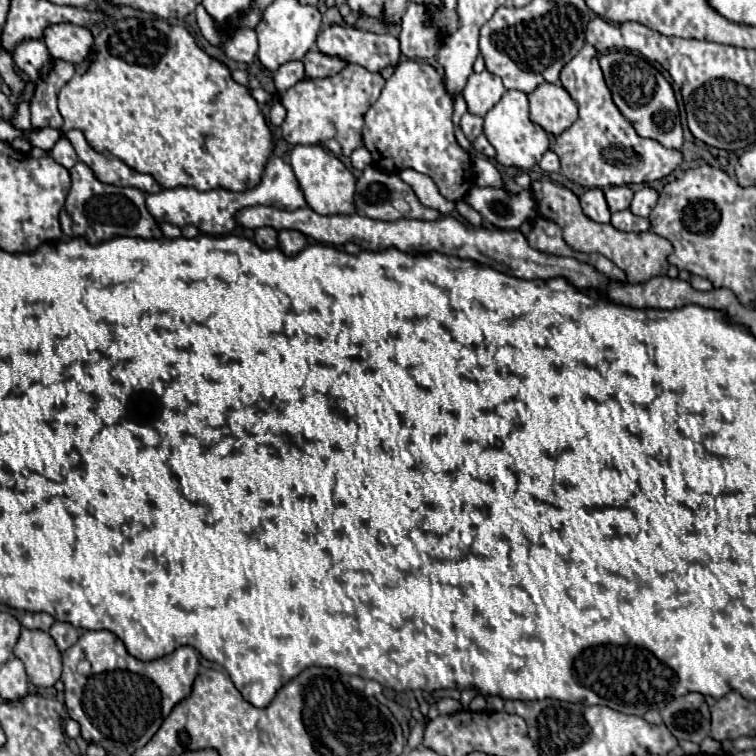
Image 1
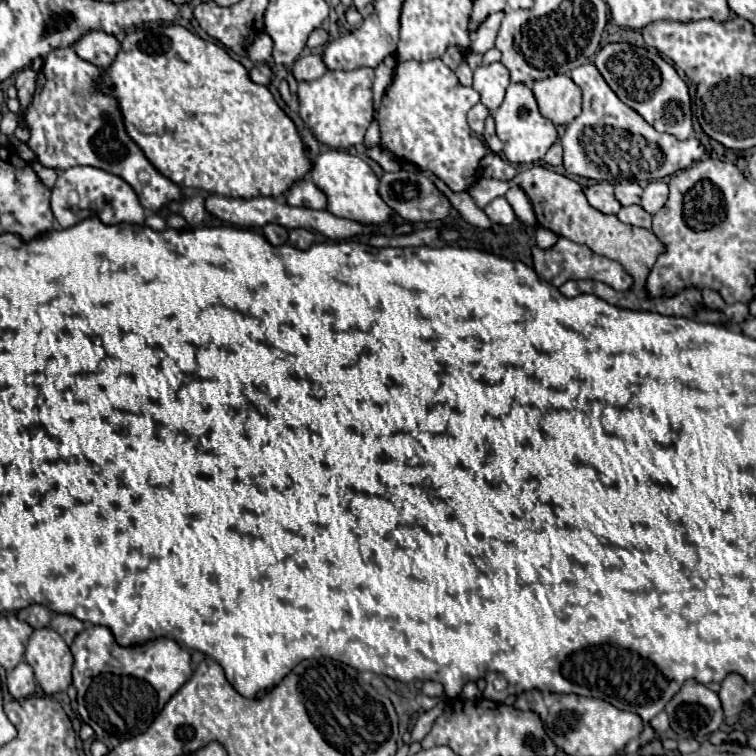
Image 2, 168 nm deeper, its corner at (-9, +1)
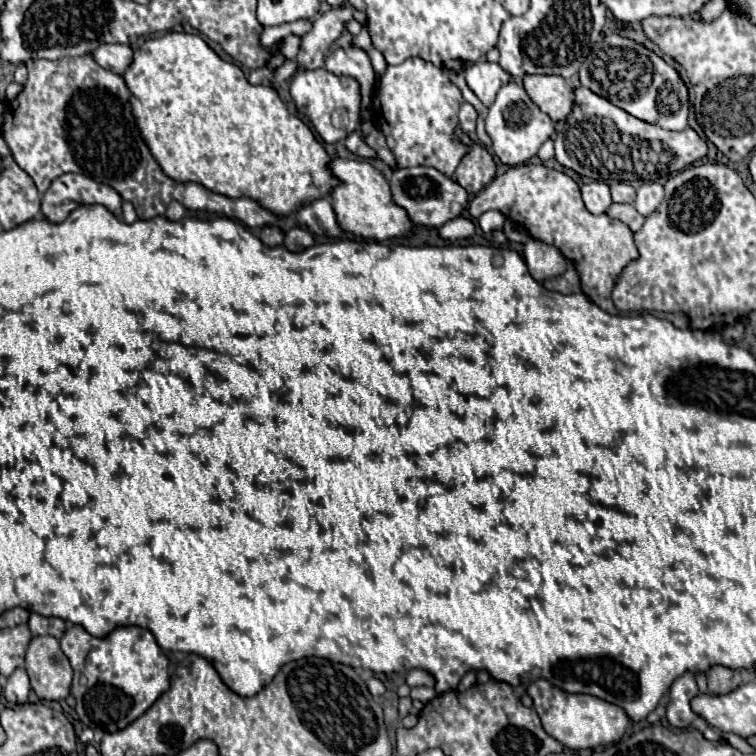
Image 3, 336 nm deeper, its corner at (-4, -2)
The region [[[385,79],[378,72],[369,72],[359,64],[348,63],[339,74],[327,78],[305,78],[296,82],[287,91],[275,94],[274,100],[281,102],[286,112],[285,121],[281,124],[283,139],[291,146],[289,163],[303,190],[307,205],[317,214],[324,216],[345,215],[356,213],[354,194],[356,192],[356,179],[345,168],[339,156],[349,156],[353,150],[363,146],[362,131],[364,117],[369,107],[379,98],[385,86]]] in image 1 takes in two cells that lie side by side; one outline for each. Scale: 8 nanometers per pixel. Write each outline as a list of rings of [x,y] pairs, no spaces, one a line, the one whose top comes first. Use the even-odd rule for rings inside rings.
[[[348,63],[345,69],[339,74],[327,78],[305,78],[296,82],[287,91],[275,94],[274,100],[281,102],[286,112],[285,121],[281,124],[283,139],[290,146],[294,145],[316,145],[332,152],[334,156],[349,156],[353,150],[363,146],[362,131],[364,126],[364,117],[369,107],[379,98],[381,90],[385,86],[385,79],[378,72],[369,72],[359,64]]]
[[[294,145],[291,146],[289,163],[293,167],[297,182],[303,190],[307,205],[317,214],[333,216],[356,213],[354,202],[355,176],[332,152],[316,145]]]

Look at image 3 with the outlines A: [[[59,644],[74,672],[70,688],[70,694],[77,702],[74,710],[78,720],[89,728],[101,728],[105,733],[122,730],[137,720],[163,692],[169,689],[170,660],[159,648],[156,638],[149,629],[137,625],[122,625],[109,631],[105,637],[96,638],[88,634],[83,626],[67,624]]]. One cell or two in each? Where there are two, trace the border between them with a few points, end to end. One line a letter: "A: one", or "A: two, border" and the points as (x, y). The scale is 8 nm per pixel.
A: one

